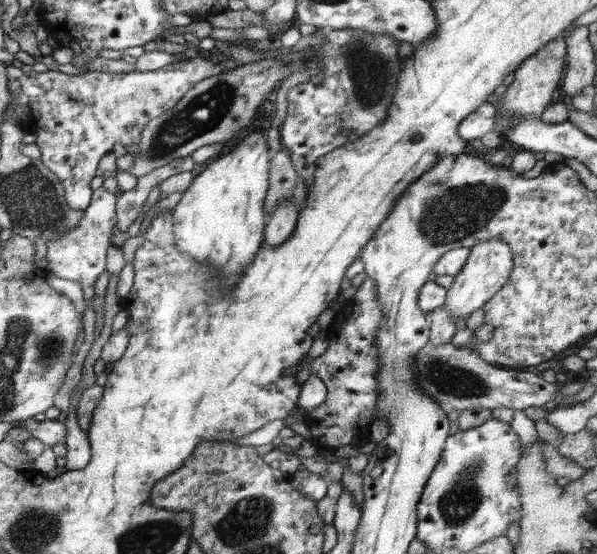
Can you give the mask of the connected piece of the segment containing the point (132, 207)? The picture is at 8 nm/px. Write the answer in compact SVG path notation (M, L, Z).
M191 156L168 162L163 167L153 169L151 173L138 177L137 185L130 191L124 191L116 200L117 225L115 230L127 232L128 228L139 217L149 193L155 185L169 179L172 175L191 171L195 167Z

